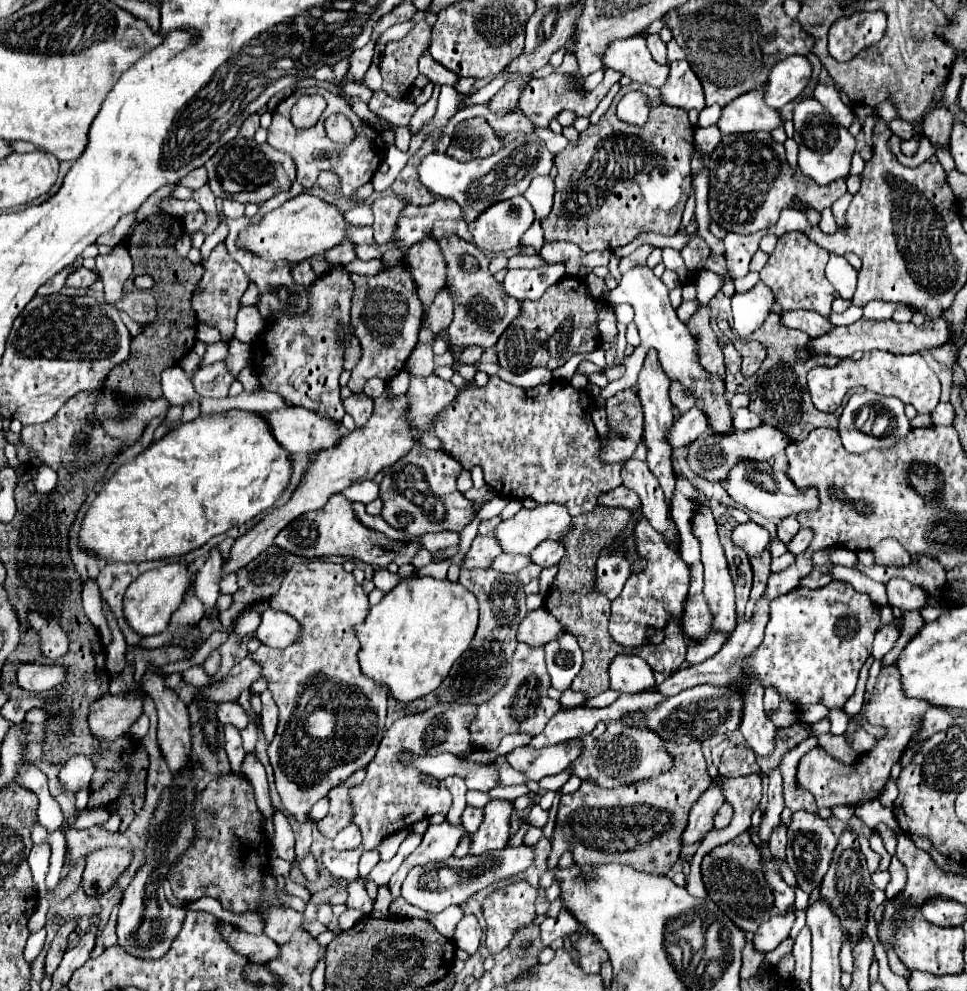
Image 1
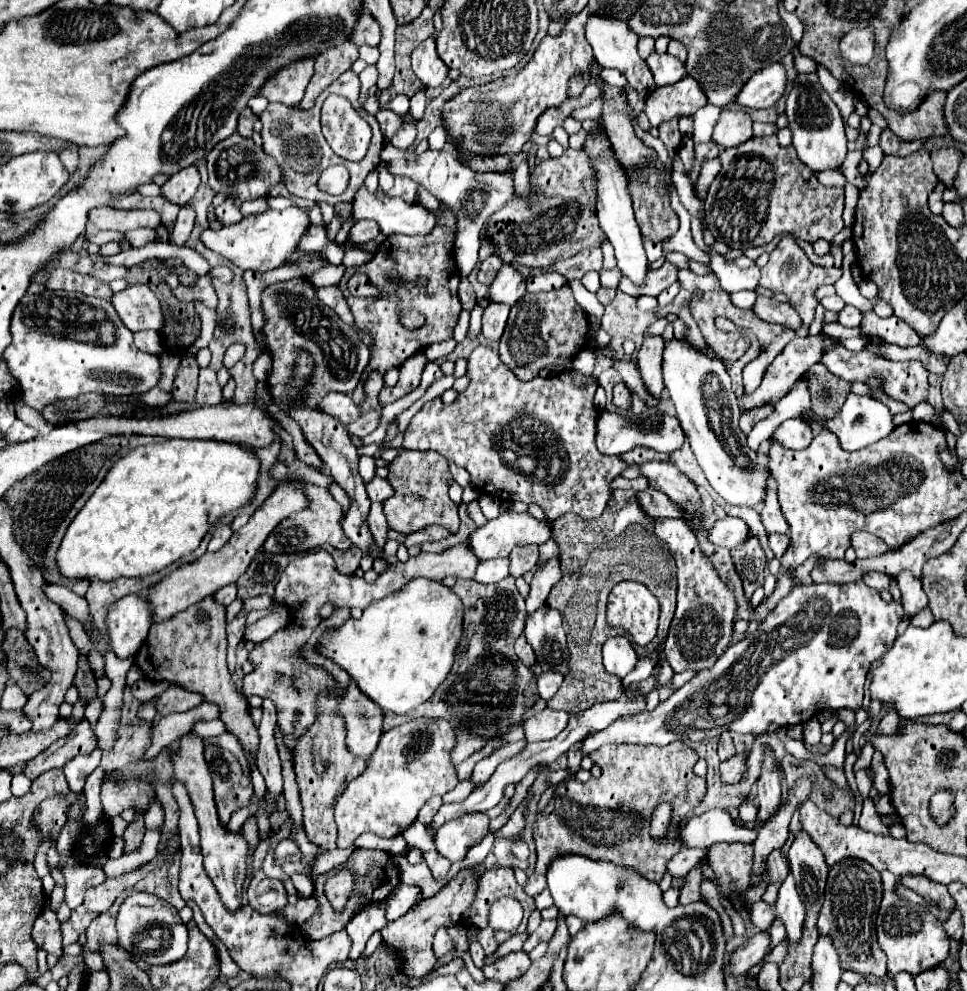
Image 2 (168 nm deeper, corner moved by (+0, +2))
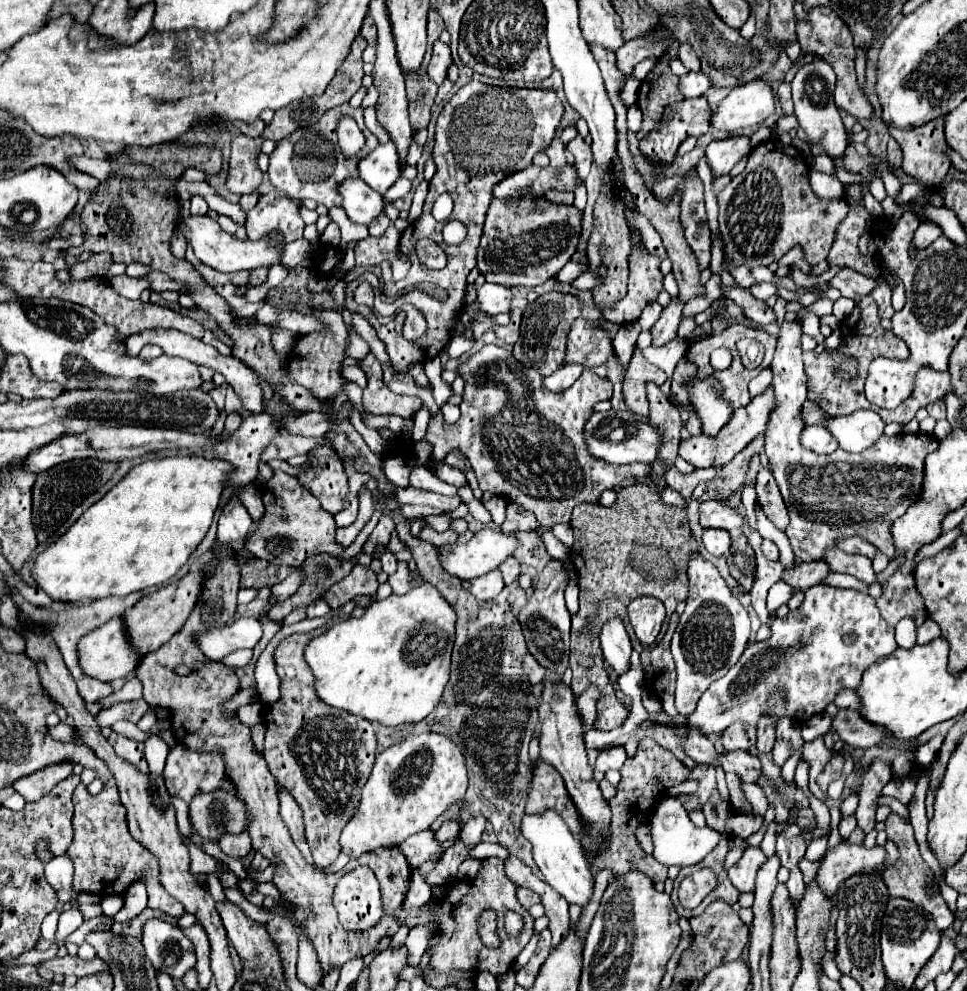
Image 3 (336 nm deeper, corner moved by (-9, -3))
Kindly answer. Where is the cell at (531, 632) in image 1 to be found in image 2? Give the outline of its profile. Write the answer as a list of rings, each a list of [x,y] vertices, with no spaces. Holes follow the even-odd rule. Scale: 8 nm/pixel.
[[[522,633],[522,635],[518,637],[518,641],[516,641],[516,655],[522,659],[524,665],[528,665],[528,667],[534,665],[534,649],[532,649],[532,645],[526,641],[524,633]]]

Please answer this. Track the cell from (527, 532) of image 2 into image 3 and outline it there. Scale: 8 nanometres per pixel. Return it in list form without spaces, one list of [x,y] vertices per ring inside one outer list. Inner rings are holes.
[[[483,528],[479,532],[473,534],[473,538],[465,544],[443,544],[443,546],[437,546],[437,552],[441,556],[441,568],[459,578],[459,580],[473,580],[477,576],[483,576],[491,570],[495,570],[505,558],[509,558],[513,554],[517,546],[517,540],[515,540],[515,534],[503,534],[499,530],[491,530],[491,528]]]

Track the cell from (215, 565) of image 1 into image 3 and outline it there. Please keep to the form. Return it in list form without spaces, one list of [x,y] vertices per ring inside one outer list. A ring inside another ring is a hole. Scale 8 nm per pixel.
[[[231,498],[227,506],[223,508],[223,514],[219,518],[219,530],[217,530],[217,540],[223,544],[235,544],[241,542],[247,532],[251,530],[253,520],[245,506],[239,502],[239,498]]]

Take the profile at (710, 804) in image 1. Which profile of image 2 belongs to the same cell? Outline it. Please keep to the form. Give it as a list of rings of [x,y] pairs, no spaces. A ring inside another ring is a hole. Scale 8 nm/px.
[[[736,755],[736,757],[720,763],[722,783],[726,783],[726,785],[738,783],[744,773],[744,763],[746,763],[746,759],[742,755]]]

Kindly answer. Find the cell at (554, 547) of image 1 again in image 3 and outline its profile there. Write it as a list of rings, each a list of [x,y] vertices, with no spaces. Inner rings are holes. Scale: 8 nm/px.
[[[507,558],[507,562],[499,564],[499,572],[503,576],[503,582],[505,584],[511,584],[519,576],[519,562],[515,558]]]

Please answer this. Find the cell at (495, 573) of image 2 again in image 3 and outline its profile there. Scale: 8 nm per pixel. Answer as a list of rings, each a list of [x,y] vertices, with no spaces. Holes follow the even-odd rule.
[[[491,570],[479,578],[471,580],[471,588],[469,592],[477,598],[477,600],[491,600],[495,598],[501,590],[503,590],[503,578],[499,576],[499,570]]]

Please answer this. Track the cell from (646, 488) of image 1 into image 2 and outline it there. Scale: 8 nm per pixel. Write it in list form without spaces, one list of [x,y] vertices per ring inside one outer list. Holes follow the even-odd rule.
[[[656,517],[654,531],[668,545],[678,569],[678,605],[664,645],[666,659],[674,673],[682,673],[686,669],[700,671],[712,667],[714,661],[724,653],[732,637],[736,599],[732,597],[730,589],[722,585],[722,579],[714,571],[708,555],[702,553],[694,533],[688,529],[688,525],[684,525],[684,521]]]

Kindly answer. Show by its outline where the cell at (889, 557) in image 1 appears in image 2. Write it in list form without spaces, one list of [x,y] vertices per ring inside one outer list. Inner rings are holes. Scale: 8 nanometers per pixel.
[[[854,533],[852,535],[852,547],[856,549],[856,555],[860,559],[878,557],[878,555],[890,551],[890,547],[880,537],[874,537],[870,533]]]

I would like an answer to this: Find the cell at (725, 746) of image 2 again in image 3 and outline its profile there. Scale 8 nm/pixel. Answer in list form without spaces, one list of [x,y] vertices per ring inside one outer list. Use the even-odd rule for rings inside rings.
[[[731,724],[729,730],[723,732],[723,746],[725,750],[749,750],[749,738],[743,724]]]

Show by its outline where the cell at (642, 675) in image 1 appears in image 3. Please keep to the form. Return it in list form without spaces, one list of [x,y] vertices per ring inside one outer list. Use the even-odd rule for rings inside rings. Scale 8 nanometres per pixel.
[[[619,616],[609,618],[599,632],[599,640],[601,640],[601,648],[603,648],[603,656],[609,660],[609,664],[613,666],[613,670],[617,674],[627,672],[629,666],[629,656],[631,656],[631,642],[625,630],[625,624]]]

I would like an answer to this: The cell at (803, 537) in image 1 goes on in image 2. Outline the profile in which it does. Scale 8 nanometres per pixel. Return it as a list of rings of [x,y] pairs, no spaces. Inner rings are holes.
[[[770,533],[770,549],[774,551],[776,557],[782,557],[782,553],[786,553],[786,549],[790,547],[790,537],[788,535],[778,535],[778,533]]]

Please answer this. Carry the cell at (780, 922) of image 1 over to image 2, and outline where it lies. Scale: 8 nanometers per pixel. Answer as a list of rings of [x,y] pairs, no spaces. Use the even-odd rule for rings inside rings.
[[[760,931],[754,937],[750,937],[742,947],[738,947],[732,957],[730,957],[730,973],[734,975],[742,975],[746,973],[750,967],[758,965],[764,955],[770,951],[770,933],[768,931]]]

